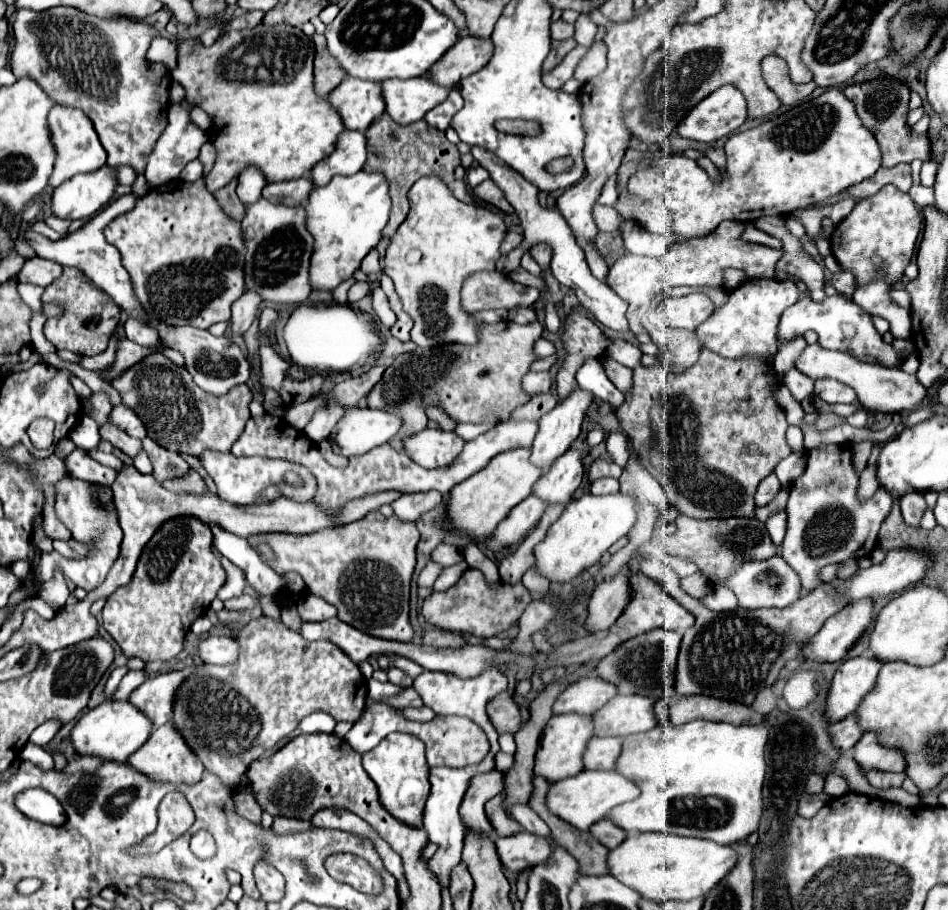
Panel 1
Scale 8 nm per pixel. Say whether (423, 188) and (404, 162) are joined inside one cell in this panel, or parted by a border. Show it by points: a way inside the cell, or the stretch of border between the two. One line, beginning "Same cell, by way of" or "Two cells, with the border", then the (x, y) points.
Two cells, with the border (390, 239), (409, 215), (409, 190), (423, 176), (440, 176), (451, 189), (454, 197), (460, 200), (460, 202), (480, 207), (484, 205)

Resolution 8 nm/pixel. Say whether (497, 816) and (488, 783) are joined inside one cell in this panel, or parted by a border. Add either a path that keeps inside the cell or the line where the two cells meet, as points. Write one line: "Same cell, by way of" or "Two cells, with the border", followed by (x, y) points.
Two cells, with the border (496, 837), (496, 830), (487, 818), (485, 804), (493, 796), (500, 793), (503, 794)

